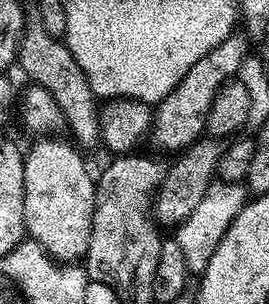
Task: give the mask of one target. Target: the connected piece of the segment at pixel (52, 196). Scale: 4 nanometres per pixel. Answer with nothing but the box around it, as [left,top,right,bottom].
[24,136,96,264]

